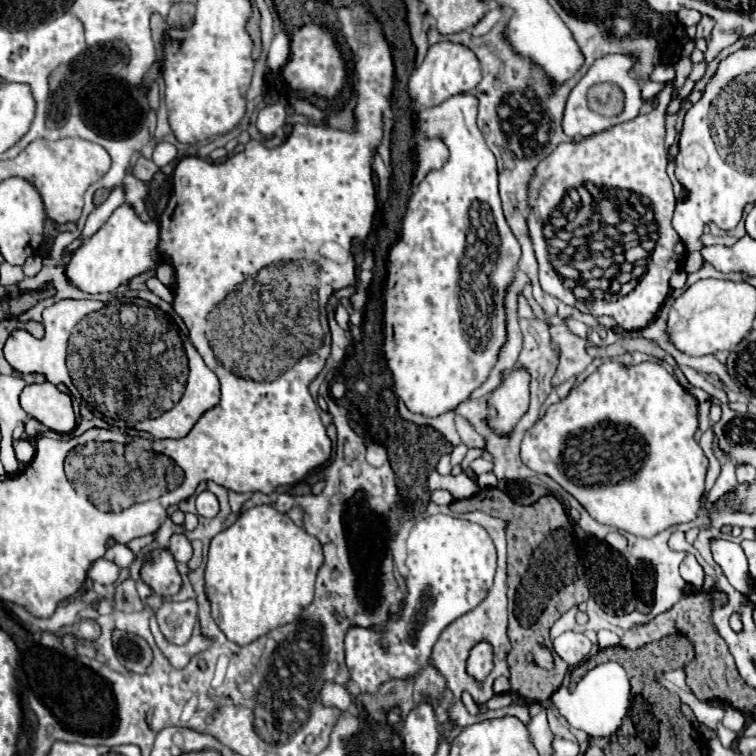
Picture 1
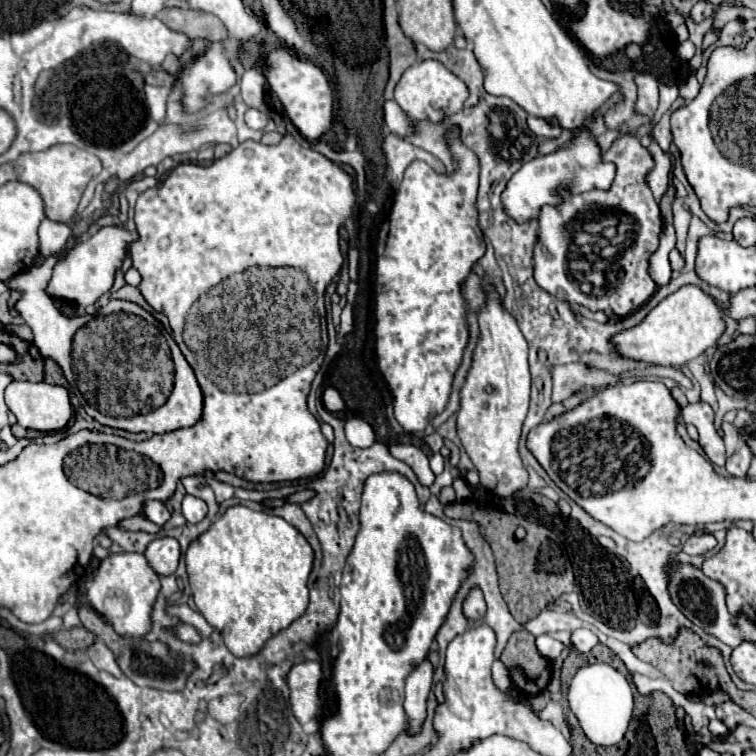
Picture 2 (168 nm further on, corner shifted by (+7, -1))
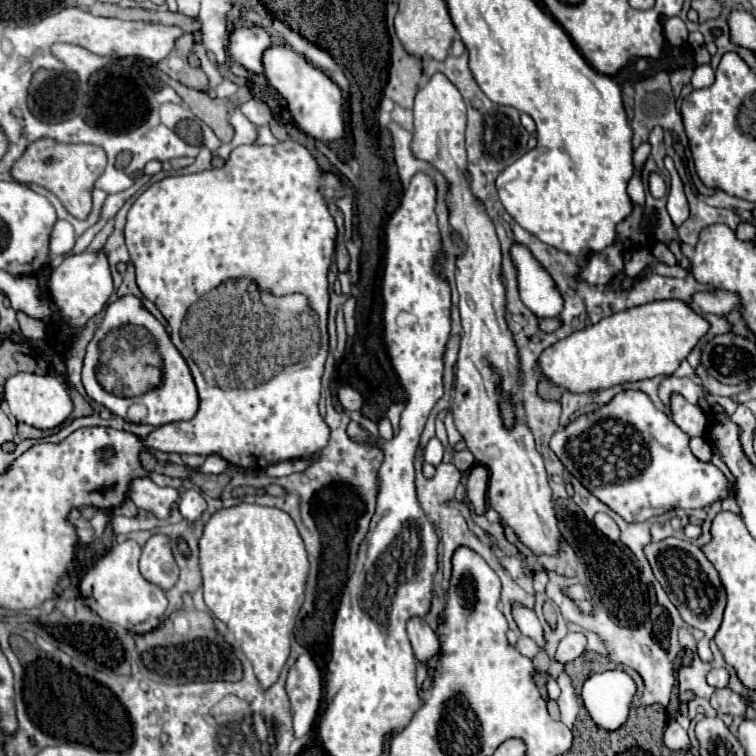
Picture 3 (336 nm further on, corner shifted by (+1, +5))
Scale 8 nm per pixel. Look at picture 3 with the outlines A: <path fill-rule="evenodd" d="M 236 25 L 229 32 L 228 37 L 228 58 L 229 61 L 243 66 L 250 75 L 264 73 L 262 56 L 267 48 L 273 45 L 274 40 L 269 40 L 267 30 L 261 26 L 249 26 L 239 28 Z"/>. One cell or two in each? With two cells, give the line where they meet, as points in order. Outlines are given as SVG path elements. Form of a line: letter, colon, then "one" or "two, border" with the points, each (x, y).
A: one

